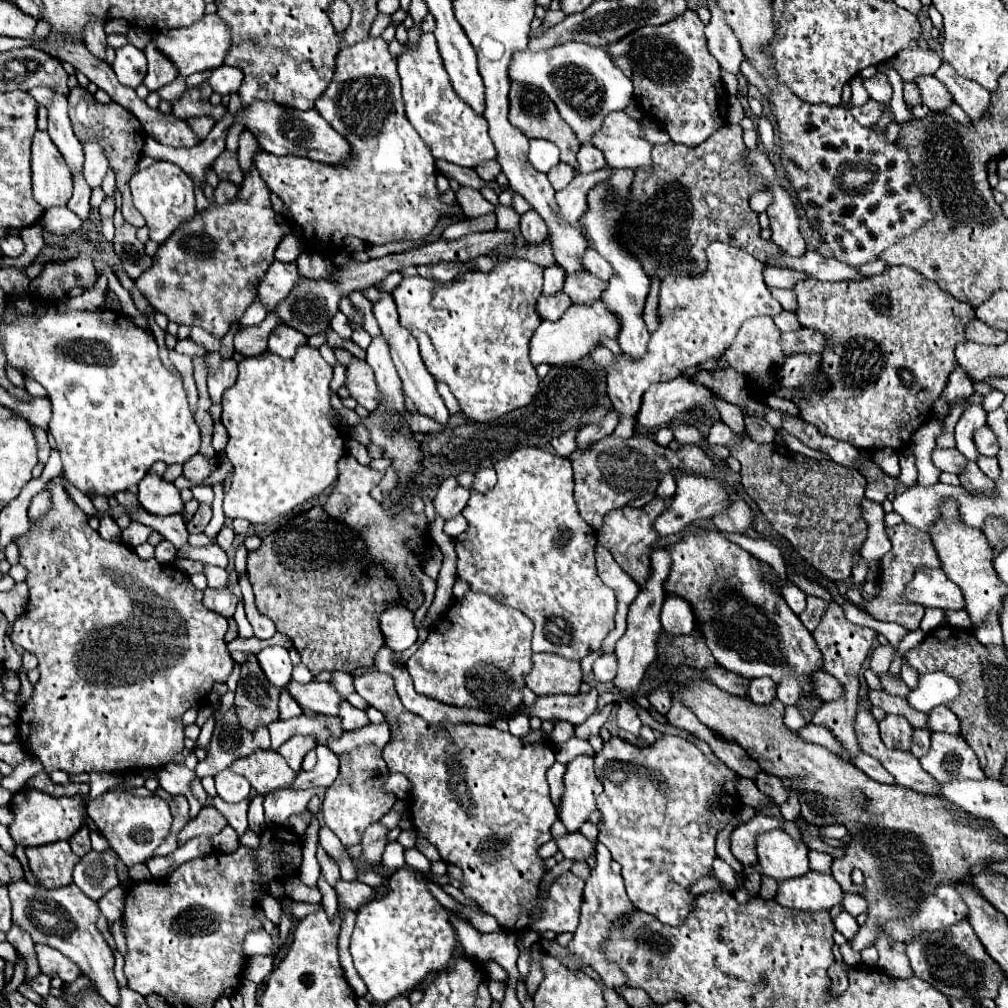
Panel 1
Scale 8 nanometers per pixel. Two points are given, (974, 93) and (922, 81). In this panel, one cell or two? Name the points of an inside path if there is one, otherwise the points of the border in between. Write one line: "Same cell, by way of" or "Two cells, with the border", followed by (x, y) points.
Two cells, with the border (935, 74), (935, 77), (941, 80), (941, 83), (945, 85), (947, 91), (949, 91), (949, 93), (951, 94), (953, 102)

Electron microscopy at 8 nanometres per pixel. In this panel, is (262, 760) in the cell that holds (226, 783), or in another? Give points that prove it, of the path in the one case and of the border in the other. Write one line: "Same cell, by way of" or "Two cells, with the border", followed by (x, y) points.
Two cells, with the border (228, 770), (232, 771), (233, 773), (236, 773), (237, 775), (242, 775), (251, 784), (252, 788)

